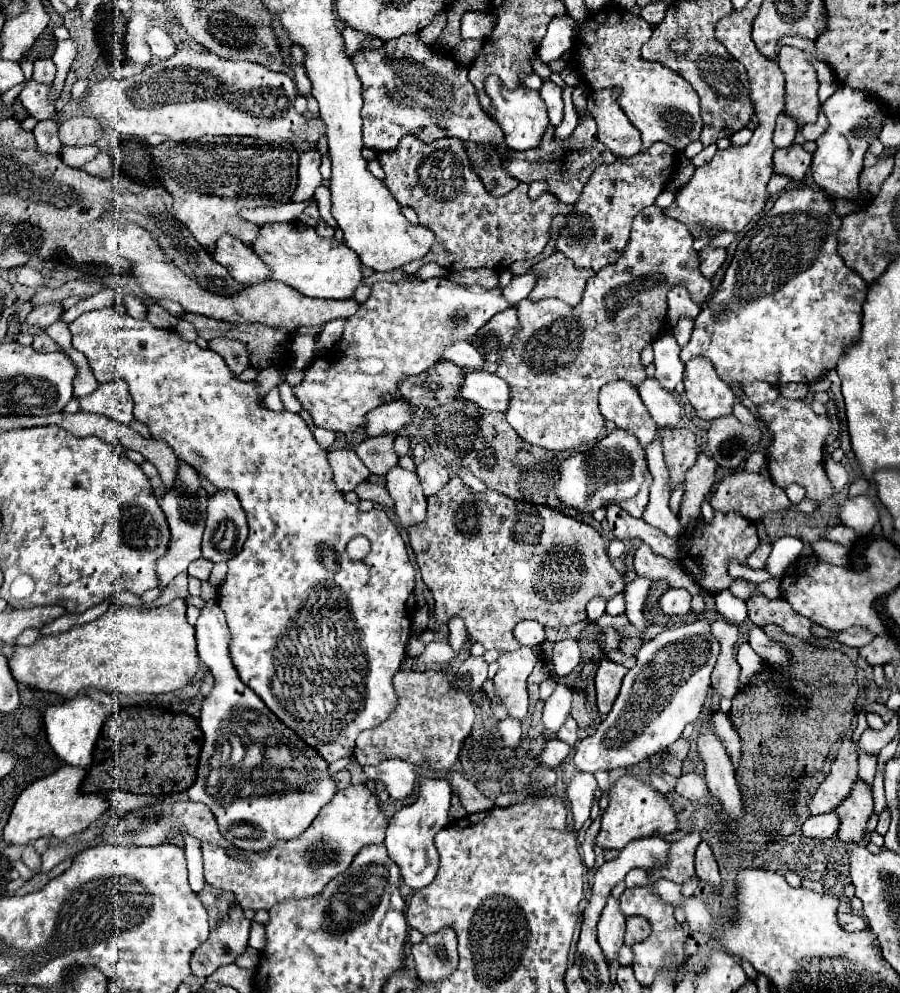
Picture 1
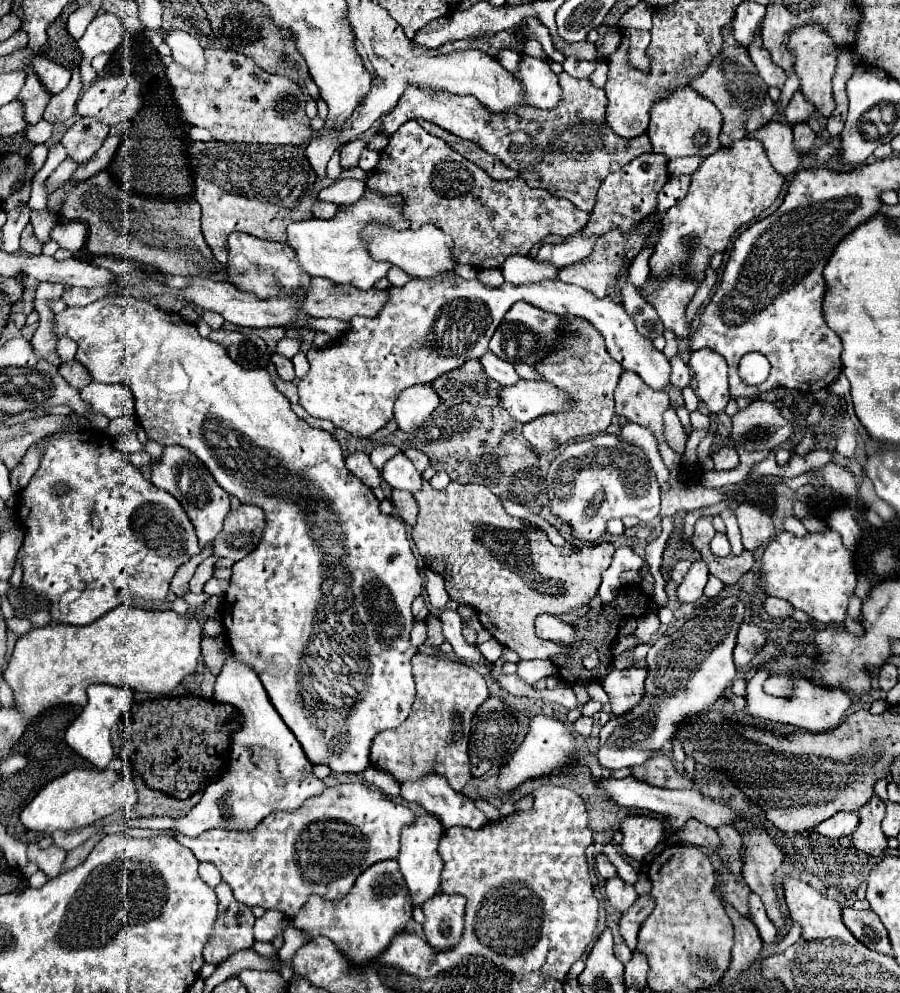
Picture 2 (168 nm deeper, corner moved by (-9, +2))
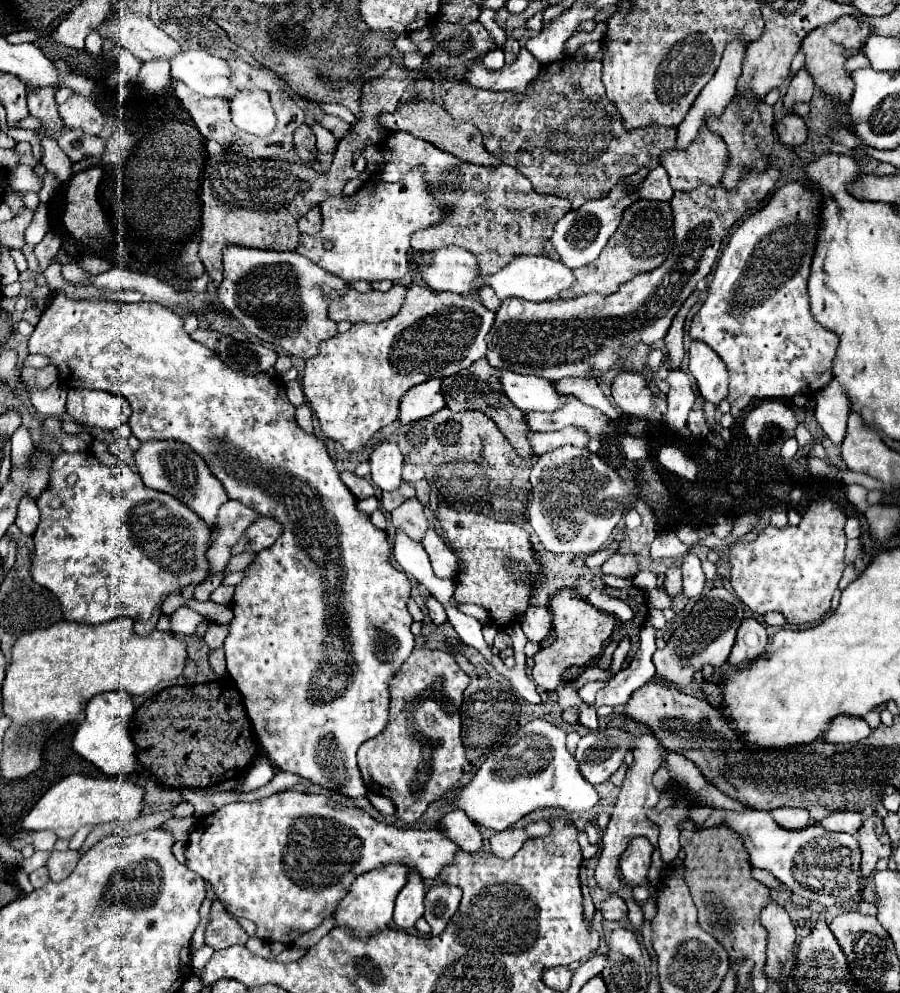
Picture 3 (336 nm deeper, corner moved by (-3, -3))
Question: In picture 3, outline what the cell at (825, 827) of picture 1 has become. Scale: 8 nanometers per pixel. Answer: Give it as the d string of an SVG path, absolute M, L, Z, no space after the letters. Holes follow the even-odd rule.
M838 812L838 814L824 818L820 824L822 824L822 828L826 828L830 832L856 834L858 828L862 826L862 816L858 812Z

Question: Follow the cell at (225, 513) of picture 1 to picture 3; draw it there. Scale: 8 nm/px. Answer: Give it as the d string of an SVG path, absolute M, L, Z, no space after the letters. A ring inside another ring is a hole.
M260 516L256 522L252 522L252 526L238 538L238 542L230 548L232 556L236 554L242 554L242 552L260 552L268 546L272 546L280 534L282 526L272 520L272 518L266 518L266 516Z

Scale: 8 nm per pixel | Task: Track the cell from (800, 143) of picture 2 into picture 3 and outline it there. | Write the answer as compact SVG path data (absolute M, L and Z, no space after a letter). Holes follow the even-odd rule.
M786 114L782 118L782 122L776 126L776 130L780 134L780 140L786 146L800 146L800 144L804 144L804 140L808 136L806 122L796 114Z

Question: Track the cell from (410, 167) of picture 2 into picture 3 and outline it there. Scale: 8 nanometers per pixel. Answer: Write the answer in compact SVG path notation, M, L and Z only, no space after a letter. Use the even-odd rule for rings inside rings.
M394 132L386 140L386 146L382 144L382 156L386 164L378 170L380 178L398 182L400 176L406 176L414 168L424 168L428 192L446 208L440 222L412 236L412 250L430 252L448 244L460 246L478 258L478 272L484 276L494 274L518 254L546 254L542 240L548 240L554 224L572 210L570 202L564 198L534 192L528 178L512 166L500 164L490 168L460 162L456 156L408 132Z

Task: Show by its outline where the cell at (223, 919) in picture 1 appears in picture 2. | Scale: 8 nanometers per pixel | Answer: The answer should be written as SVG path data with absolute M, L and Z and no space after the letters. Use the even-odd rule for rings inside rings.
M226 883L216 887L218 895L218 919L214 923L214 933L204 949L204 959L208 963L222 963L230 953L240 949L250 949L254 943L254 915L252 909L234 899L232 889Z

